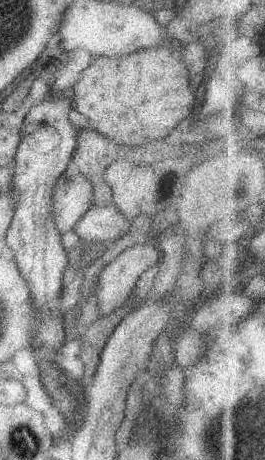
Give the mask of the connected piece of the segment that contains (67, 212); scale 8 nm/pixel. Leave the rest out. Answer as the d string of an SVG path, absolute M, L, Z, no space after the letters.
M70 163L54 186L54 223L60 234L74 230L74 225L93 206L93 187L76 164Z

